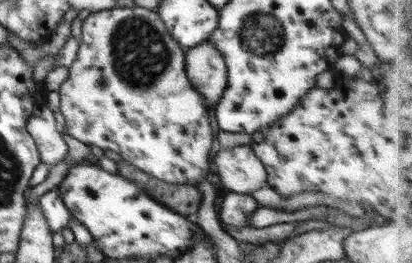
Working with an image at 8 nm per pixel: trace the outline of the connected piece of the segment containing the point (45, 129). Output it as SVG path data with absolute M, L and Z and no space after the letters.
M47 107L35 108L26 127L37 145L42 162L49 167L67 156L67 144L59 129L53 111Z

